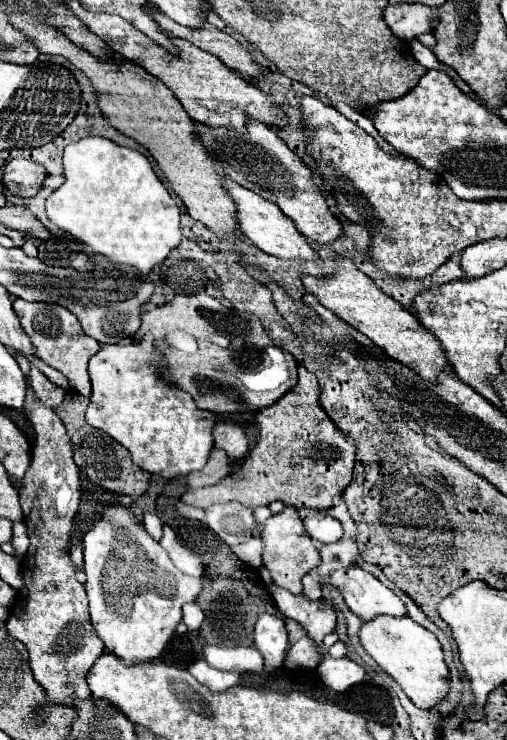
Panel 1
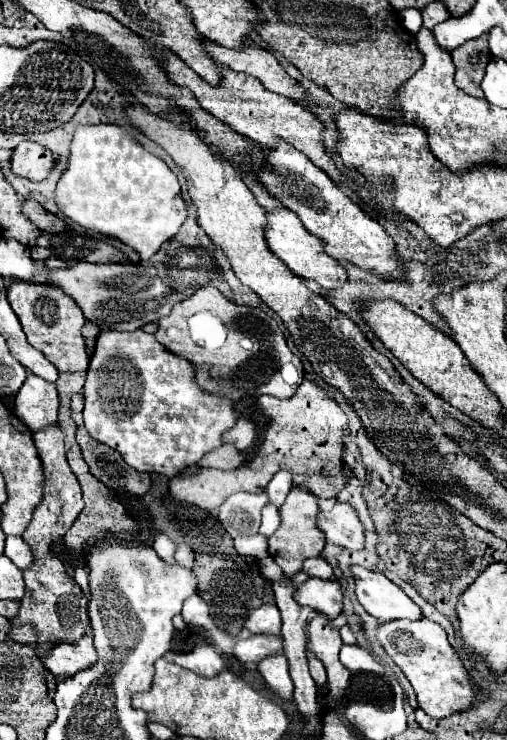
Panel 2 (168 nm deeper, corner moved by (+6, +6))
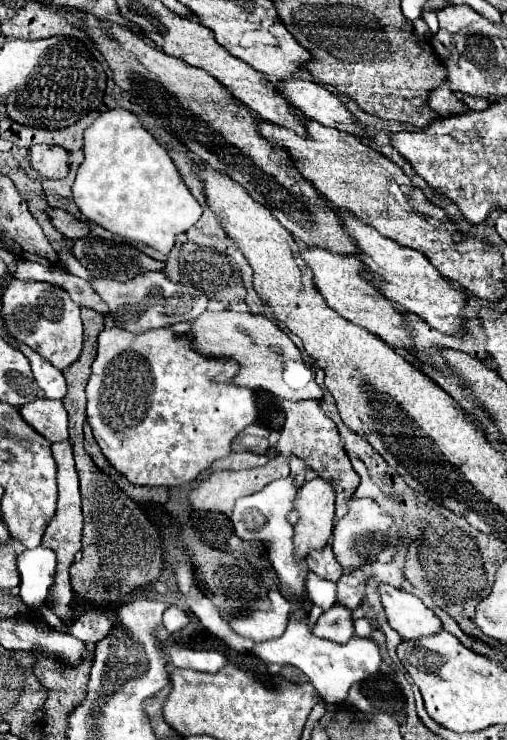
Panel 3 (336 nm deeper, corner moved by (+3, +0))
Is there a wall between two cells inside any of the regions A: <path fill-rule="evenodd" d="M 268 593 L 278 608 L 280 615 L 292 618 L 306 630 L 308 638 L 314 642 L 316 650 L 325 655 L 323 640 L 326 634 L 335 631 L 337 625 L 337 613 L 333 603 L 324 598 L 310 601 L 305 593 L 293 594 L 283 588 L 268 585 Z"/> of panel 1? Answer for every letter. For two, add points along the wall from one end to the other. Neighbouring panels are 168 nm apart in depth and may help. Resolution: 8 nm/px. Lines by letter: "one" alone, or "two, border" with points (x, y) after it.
A: one

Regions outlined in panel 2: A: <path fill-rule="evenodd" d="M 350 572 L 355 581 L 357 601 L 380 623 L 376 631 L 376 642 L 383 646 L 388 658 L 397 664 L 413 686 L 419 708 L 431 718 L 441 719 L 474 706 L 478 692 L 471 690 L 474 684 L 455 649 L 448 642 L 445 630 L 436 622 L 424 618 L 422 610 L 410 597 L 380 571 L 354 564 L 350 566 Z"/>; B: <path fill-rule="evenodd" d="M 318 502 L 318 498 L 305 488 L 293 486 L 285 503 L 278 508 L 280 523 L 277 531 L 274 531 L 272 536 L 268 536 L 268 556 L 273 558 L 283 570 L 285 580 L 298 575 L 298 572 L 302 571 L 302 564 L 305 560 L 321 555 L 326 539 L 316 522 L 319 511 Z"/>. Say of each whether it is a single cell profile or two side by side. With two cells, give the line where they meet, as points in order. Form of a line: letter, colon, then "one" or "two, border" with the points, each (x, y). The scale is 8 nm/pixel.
A: two, border (423, 618), (394, 618), (380, 623)
B: one

